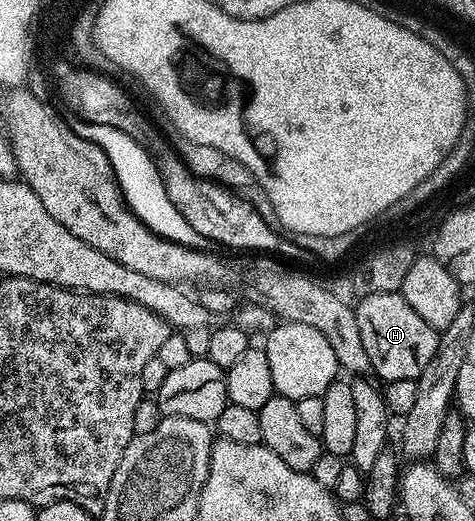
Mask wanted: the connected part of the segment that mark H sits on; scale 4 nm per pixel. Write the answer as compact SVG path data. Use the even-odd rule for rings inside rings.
M401 291L363 295L357 302L354 312L371 372L375 376L378 374L386 383L418 379L428 361L432 361L432 353L436 353L439 332L434 331L428 321L423 321L412 310L412 305L404 301Z

